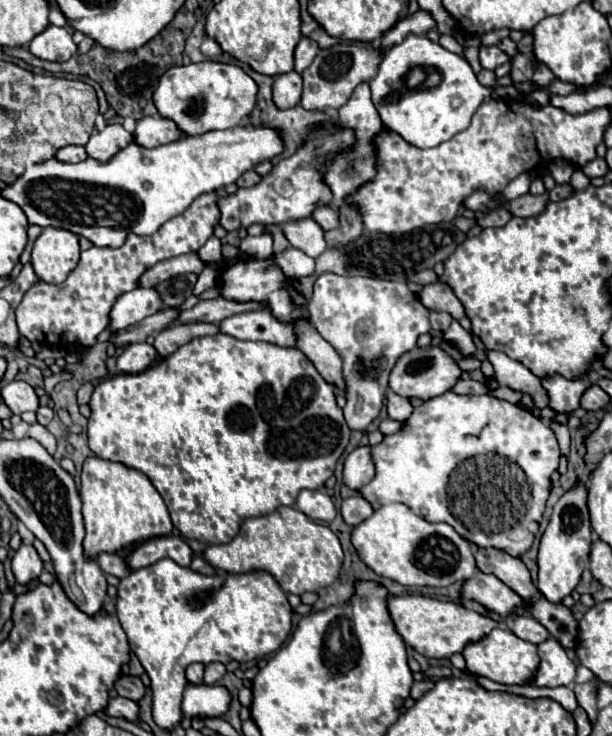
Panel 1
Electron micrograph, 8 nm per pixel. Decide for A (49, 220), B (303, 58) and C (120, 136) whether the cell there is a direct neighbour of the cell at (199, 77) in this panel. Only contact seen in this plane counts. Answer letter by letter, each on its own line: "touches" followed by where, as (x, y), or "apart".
A: touches (215, 129)
B: apart
C: apart

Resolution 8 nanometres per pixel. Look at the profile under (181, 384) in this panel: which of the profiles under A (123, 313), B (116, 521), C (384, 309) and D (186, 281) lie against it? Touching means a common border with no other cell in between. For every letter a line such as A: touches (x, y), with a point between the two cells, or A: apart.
A: apart
B: touches (146, 476)
C: touches (346, 421)
D: apart

